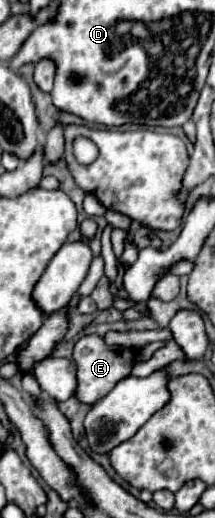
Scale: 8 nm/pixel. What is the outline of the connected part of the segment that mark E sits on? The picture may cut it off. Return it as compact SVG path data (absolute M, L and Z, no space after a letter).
M85 335L75 343L73 361L77 363L77 381L79 381L75 397L79 401L93 405L101 397L105 397L123 377L127 377L133 371L133 367L143 361L143 357L141 357L141 353L133 351L131 347L117 347L117 345L109 347L103 337Z

